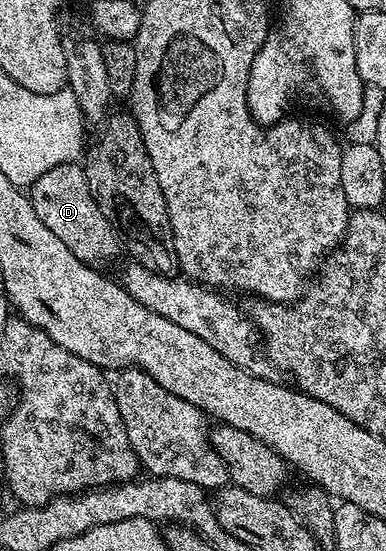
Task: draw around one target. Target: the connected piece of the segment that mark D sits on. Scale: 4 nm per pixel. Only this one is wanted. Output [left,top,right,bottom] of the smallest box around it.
[29,162,121,266]

